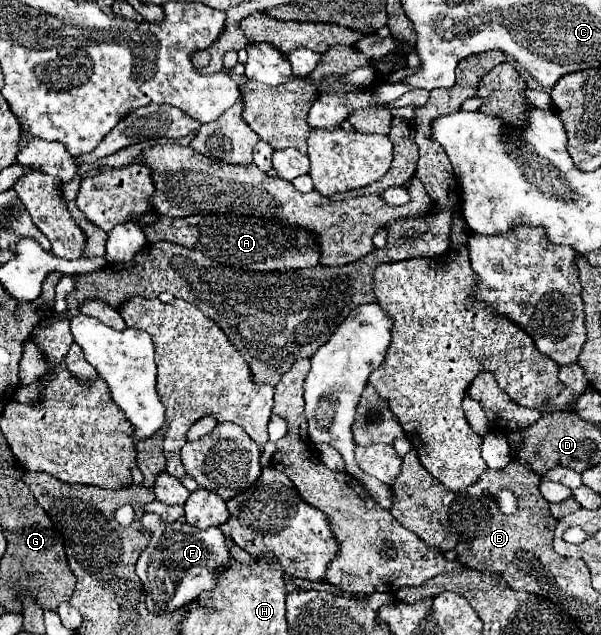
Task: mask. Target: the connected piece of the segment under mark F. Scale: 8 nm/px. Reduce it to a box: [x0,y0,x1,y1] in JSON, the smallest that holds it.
[137,514,229,616]

